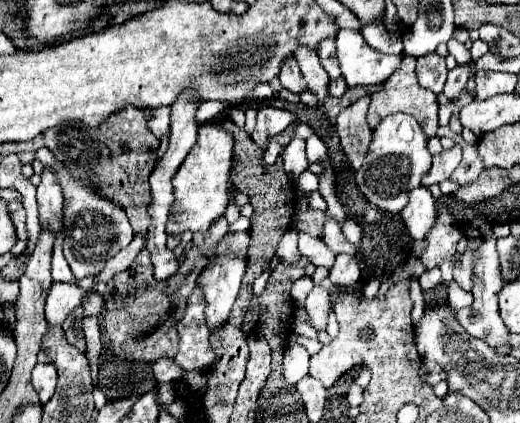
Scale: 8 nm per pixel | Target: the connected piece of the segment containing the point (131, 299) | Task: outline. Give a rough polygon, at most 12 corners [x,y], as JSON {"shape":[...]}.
{"shape":[[190,248],[154,278],[148,250],[108,280],[102,354],[176,354],[174,324],[204,268]]}

